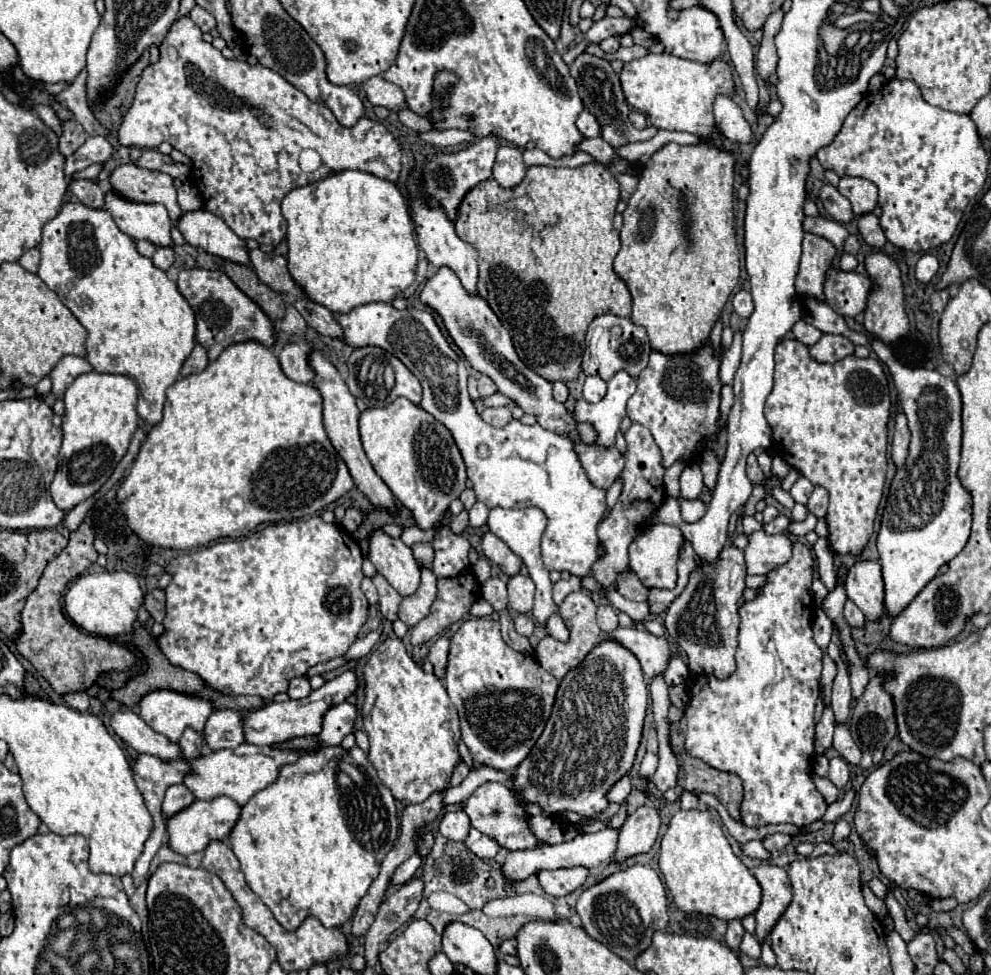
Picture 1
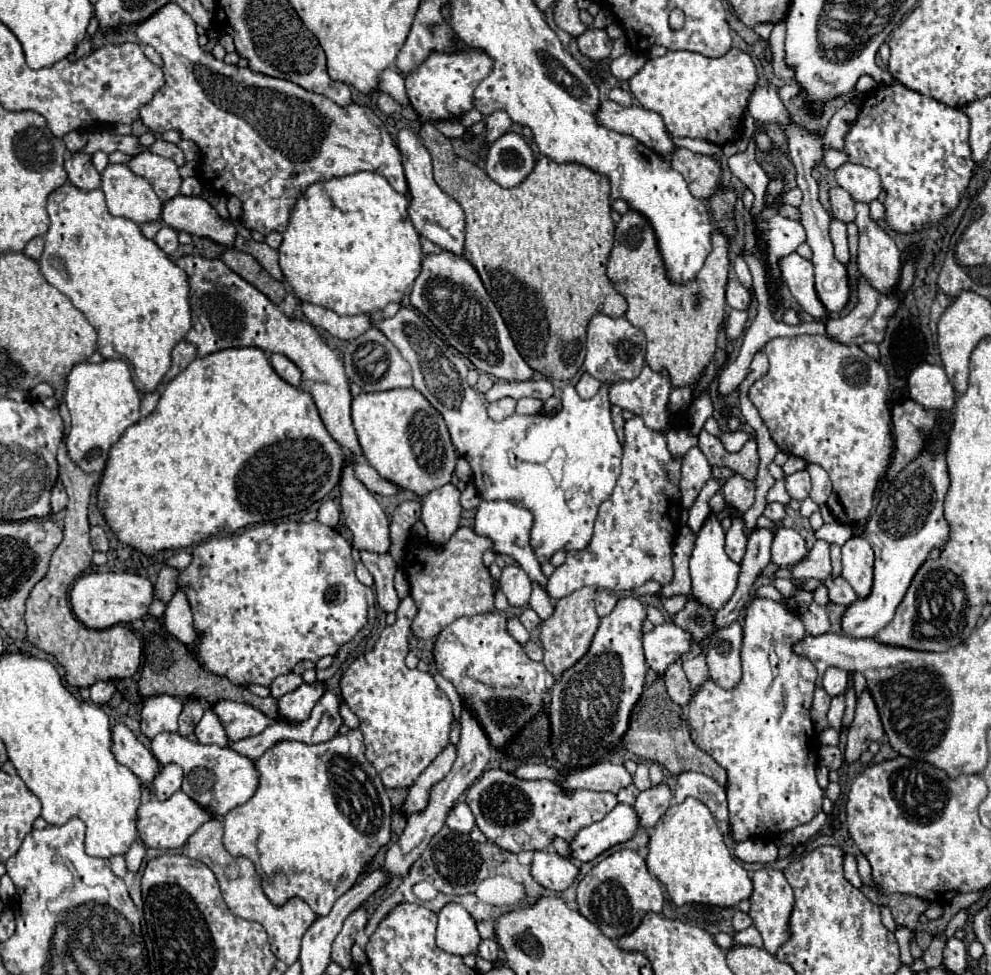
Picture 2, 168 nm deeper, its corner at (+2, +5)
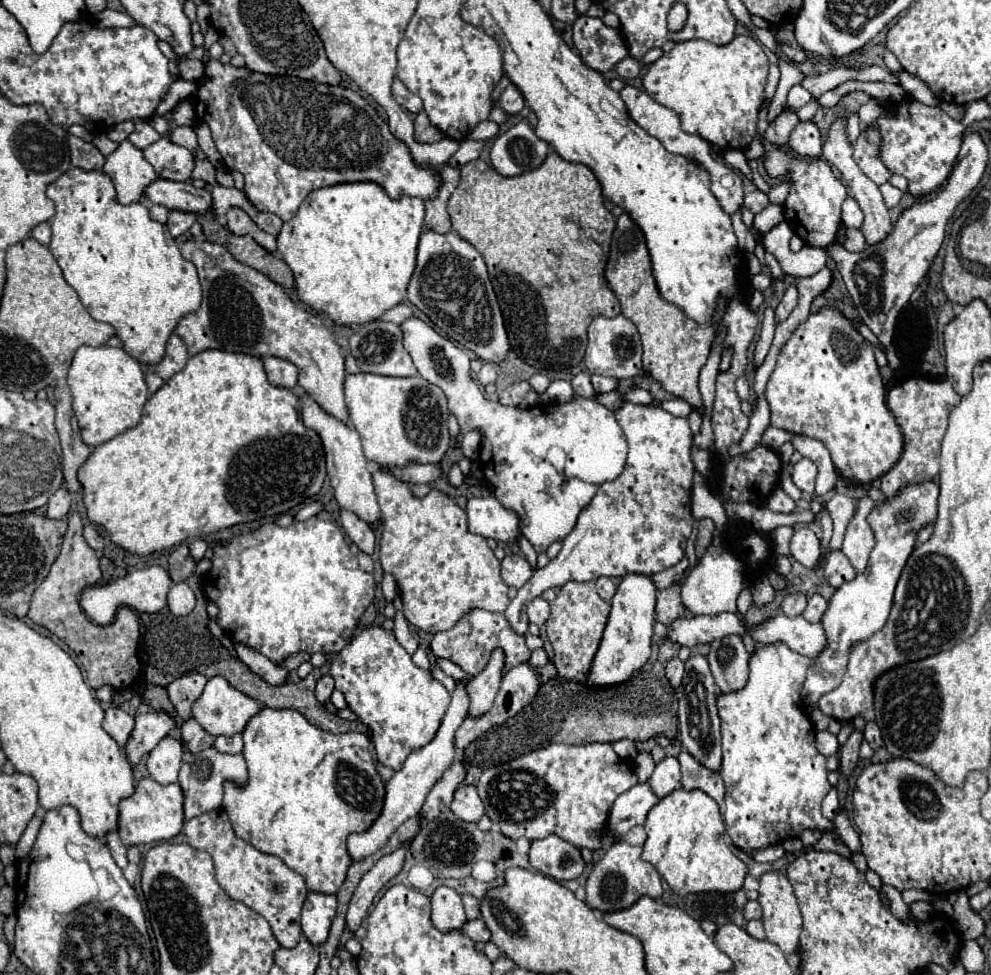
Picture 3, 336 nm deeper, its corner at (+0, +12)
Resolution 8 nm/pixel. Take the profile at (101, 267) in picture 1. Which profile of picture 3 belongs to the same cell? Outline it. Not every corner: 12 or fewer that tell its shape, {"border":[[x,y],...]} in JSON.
{"border":[[103,171],[47,187],[49,249],[93,319],[157,363],[195,265]]}

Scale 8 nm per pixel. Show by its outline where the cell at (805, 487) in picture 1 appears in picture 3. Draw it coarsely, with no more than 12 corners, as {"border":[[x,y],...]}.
{"border":[[811,459],[793,467],[793,483],[813,493],[817,467]]}

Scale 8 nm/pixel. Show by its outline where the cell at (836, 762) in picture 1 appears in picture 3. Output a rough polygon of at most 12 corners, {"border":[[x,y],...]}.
{"border":[[815,733],[815,747],[825,757],[839,753],[837,737]]}

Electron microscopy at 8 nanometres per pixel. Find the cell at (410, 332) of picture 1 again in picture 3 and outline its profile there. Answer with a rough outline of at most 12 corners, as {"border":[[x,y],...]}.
{"border":[[401,323],[537,553],[563,541],[627,441],[597,399],[485,399],[469,357]]}

